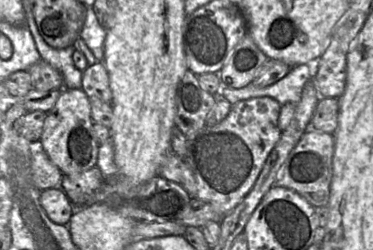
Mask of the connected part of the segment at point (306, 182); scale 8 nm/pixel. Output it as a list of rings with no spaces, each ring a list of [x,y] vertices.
[[[306,131],[280,168],[274,186],[294,190],[314,207],[328,205],[334,172],[334,153],[334,134]]]

